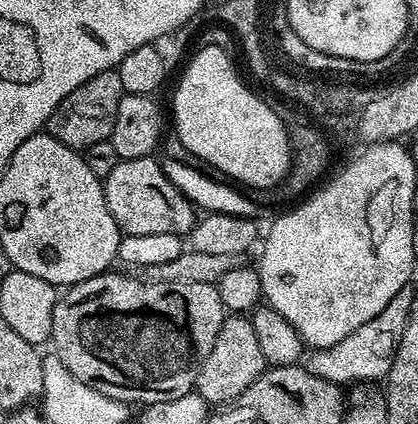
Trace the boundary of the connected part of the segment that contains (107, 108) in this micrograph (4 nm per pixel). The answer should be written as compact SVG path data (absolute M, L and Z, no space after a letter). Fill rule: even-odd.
M118 70L97 73L97 77L89 77L85 85L73 89L73 93L69 93L69 97L65 97L65 101L61 101L57 109L53 109L46 130L57 141L61 141L61 145L72 147L80 153L87 151L89 145L97 145L97 141L110 139L113 121L117 121L117 105L121 105L124 94Z

